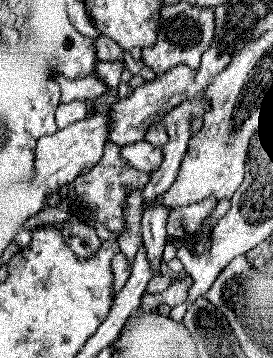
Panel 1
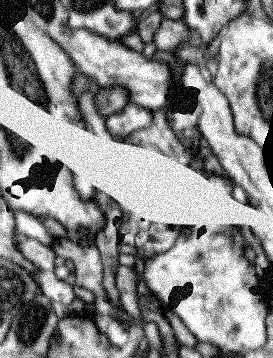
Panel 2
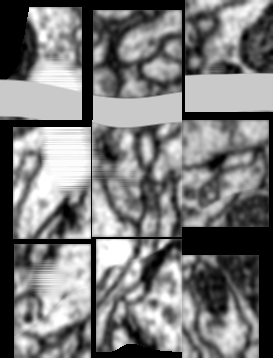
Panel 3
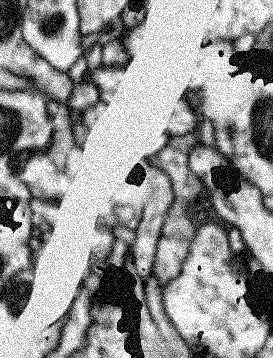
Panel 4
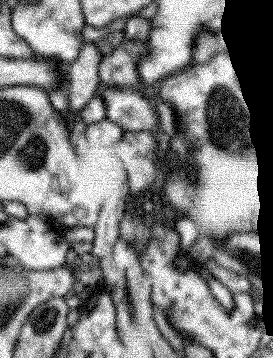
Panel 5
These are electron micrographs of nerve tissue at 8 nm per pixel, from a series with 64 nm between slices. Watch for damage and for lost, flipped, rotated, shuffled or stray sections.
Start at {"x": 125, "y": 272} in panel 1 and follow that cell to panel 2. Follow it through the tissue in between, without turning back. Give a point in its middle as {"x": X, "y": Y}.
{"x": 126, "y": 279}

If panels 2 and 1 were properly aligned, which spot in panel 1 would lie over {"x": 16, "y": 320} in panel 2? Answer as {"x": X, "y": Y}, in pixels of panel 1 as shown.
{"x": 227, "y": 331}

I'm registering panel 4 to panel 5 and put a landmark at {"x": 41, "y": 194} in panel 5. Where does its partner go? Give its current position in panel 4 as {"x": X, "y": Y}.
{"x": 46, "y": 177}

